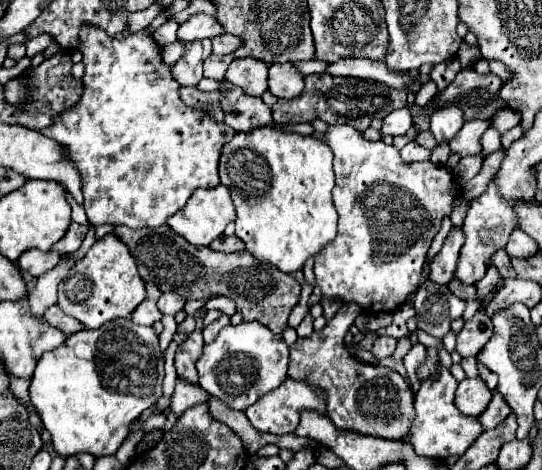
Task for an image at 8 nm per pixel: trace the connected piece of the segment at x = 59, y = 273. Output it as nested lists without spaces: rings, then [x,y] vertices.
[[[64,255],[62,261],[50,269],[50,273],[44,273],[38,277],[38,285],[34,287],[34,291],[30,293],[28,301],[30,301],[30,307],[32,307],[32,313],[34,315],[44,315],[44,311],[52,305],[56,305],[58,297],[56,297],[56,289],[58,289],[58,283],[62,281],[62,277],[66,277],[68,269],[76,263],[74,257],[70,255]]]

